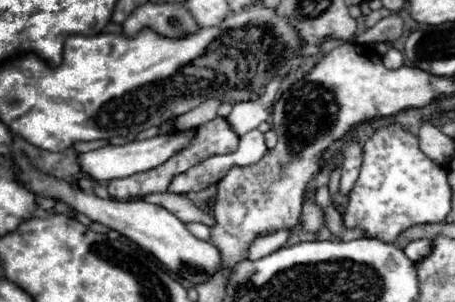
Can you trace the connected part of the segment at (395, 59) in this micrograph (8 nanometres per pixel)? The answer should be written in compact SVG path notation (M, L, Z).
M395 47L389 49L387 55L383 57L383 63L385 63L387 69L399 69L399 67L403 65L403 55L401 55L401 51L397 51Z

